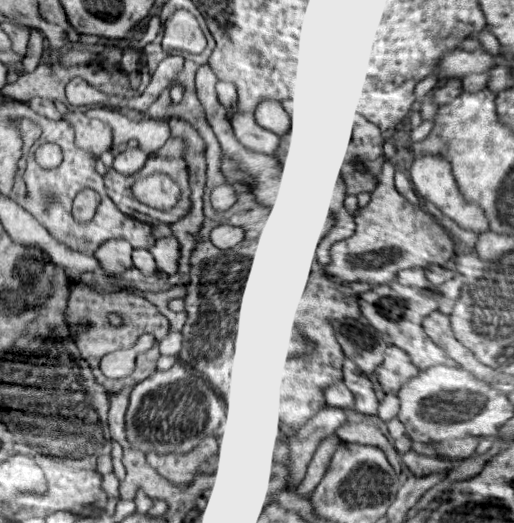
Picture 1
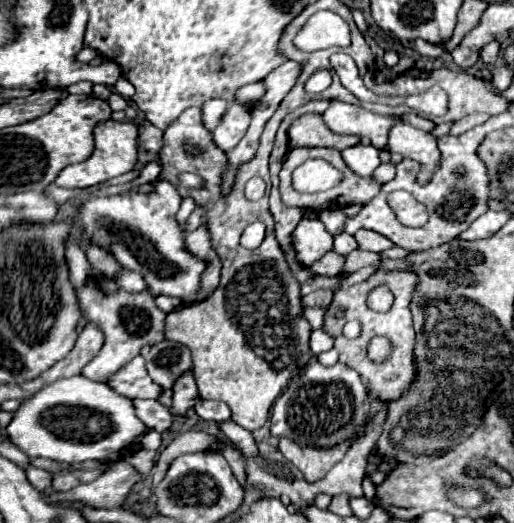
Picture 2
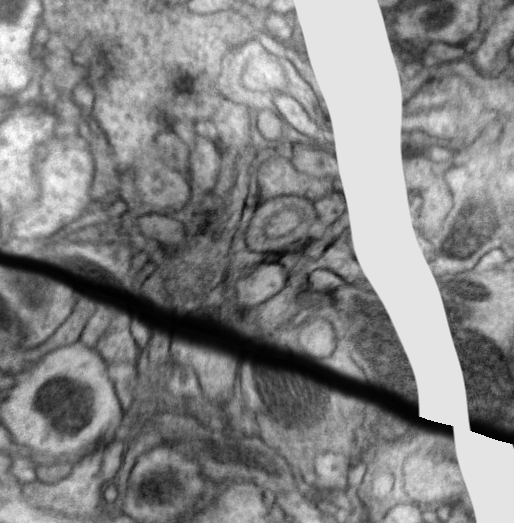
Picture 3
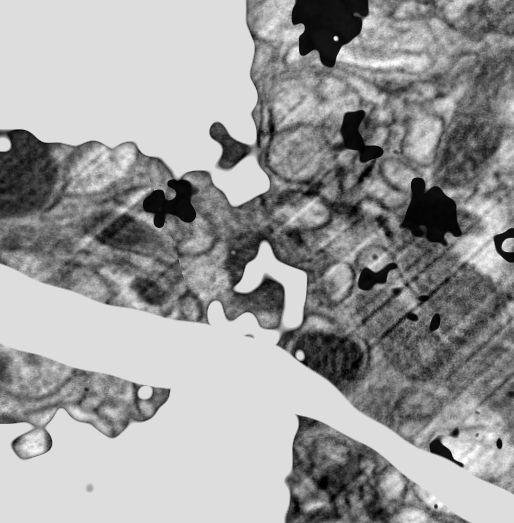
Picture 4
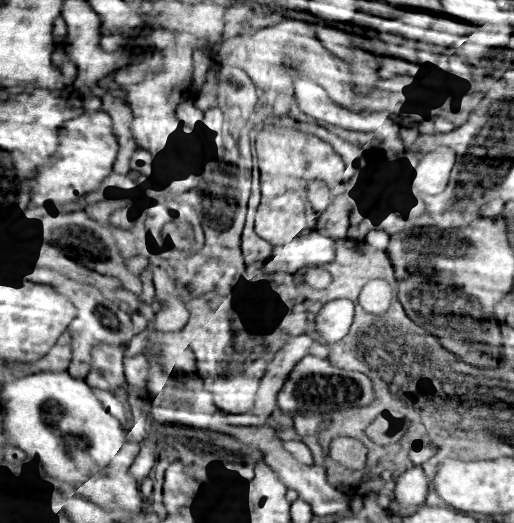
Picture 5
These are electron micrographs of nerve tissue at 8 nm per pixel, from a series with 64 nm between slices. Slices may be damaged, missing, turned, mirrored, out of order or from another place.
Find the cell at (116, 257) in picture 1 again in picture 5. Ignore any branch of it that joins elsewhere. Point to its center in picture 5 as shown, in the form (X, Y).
(377, 238)

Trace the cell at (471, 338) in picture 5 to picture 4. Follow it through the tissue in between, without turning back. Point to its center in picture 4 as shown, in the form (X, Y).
(452, 256)

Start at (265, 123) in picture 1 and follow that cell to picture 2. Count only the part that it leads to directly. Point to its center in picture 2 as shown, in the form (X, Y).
(216, 110)

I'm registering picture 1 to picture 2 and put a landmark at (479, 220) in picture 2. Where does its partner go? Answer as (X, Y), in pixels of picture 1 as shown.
(23, 210)

